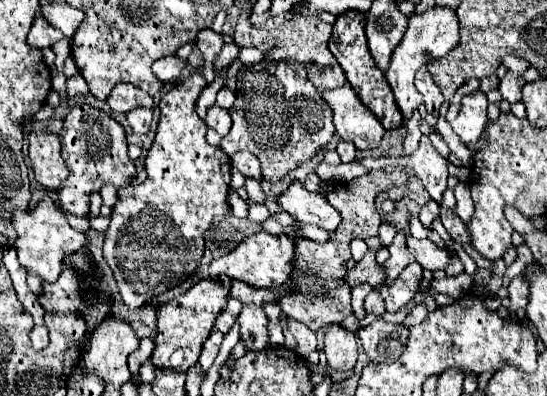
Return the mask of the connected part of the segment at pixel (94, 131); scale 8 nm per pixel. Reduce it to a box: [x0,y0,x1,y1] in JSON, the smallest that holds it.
[59,103,135,217]

